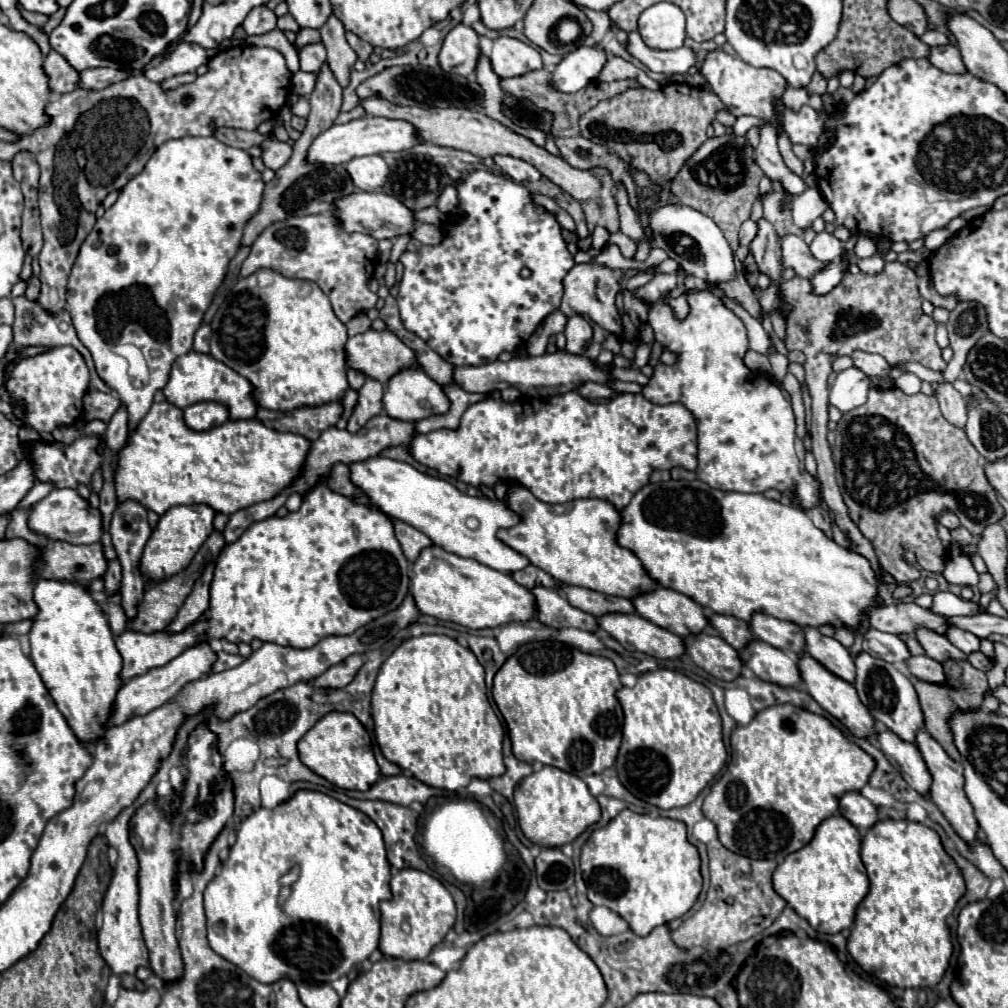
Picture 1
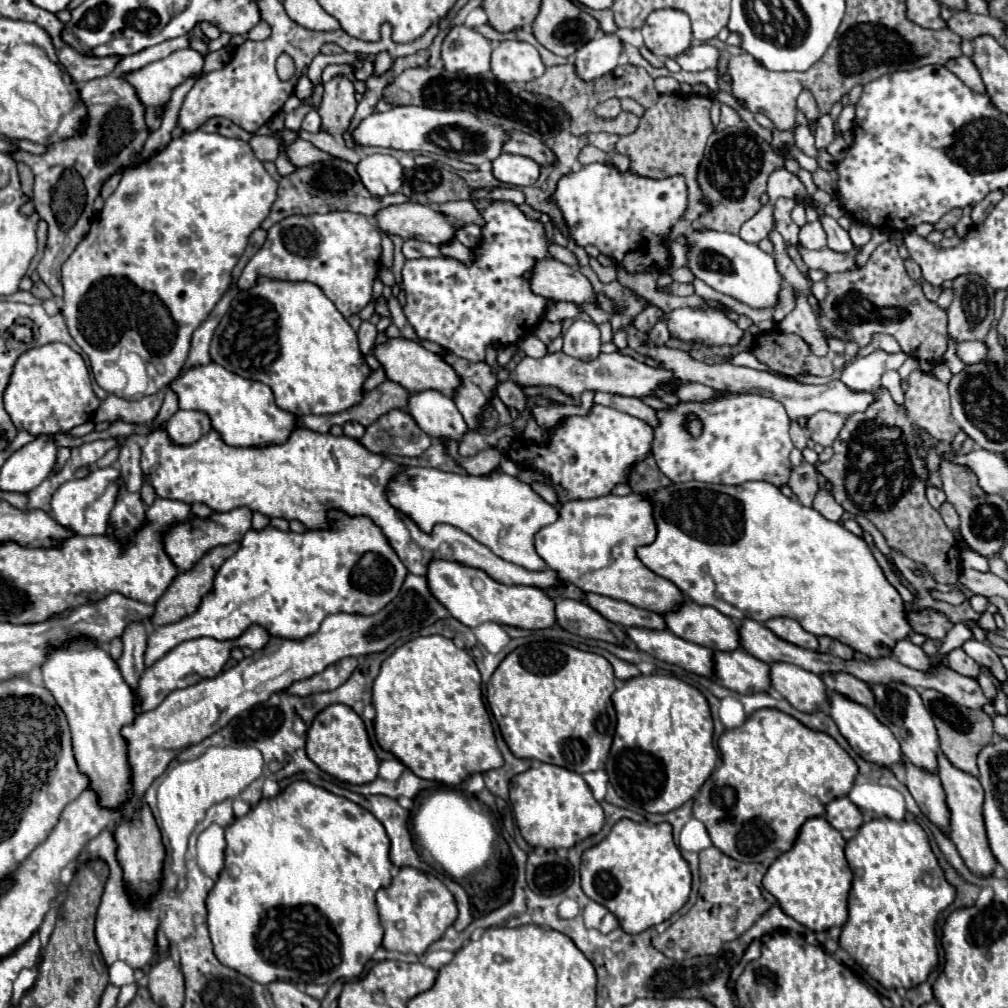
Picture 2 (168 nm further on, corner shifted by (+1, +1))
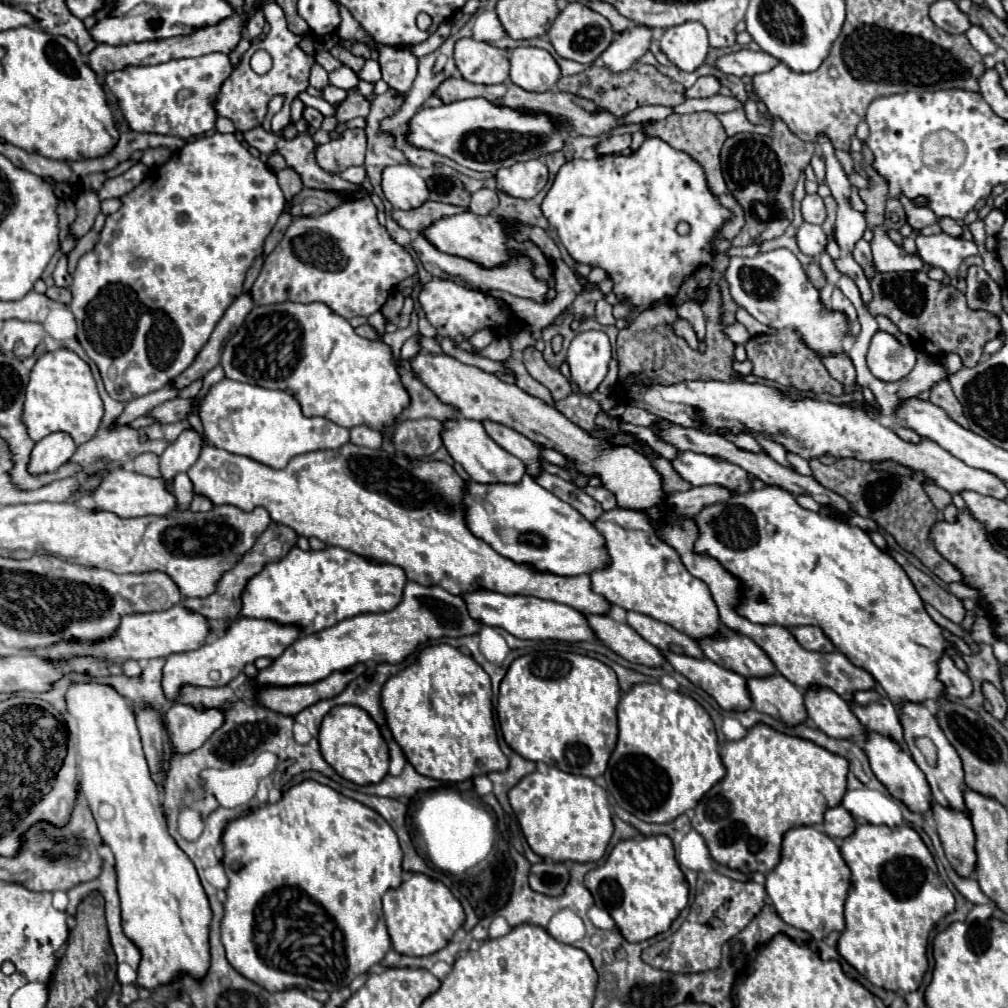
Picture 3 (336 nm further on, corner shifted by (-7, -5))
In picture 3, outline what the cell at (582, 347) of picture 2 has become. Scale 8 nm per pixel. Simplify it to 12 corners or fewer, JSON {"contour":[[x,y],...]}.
{"contour":[[582,331],[568,349],[570,375],[596,391],[612,345],[604,331]]}

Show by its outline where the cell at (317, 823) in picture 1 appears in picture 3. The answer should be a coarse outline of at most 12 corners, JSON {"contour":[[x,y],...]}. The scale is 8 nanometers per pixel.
{"contour":[[316,781],[230,821],[228,963],[336,991],[390,951],[402,849]]}

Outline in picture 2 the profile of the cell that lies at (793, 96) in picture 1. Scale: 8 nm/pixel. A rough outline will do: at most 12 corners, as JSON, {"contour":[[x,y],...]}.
{"contour":[[806,125],[796,129],[796,147],[816,157],[814,135]]}

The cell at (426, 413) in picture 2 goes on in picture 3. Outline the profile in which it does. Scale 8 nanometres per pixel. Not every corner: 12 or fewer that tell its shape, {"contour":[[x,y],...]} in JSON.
{"contour":[[442,421],[450,457],[480,483],[520,481],[526,465],[480,421]]}

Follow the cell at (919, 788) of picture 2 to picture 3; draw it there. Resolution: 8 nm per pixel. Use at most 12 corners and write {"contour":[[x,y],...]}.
{"contour":[[932,803],[936,831],[958,875],[970,877],[972,823],[960,809]]}

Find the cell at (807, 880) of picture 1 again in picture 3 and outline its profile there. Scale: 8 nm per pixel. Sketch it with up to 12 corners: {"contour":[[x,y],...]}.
{"contour":[[818,827],[784,835],[766,893],[818,941],[846,927],[850,867]]}

